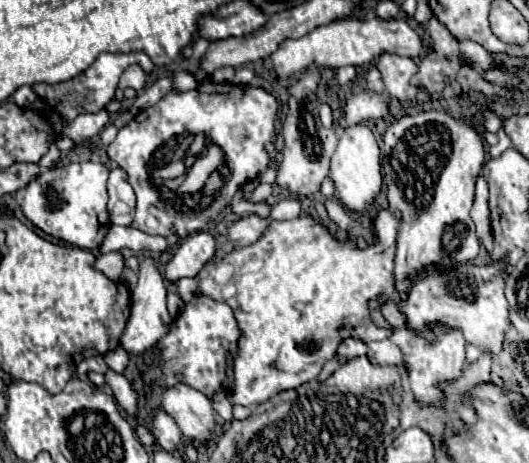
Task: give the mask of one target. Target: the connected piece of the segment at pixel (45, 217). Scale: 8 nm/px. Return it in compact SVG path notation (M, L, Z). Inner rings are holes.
M70 163L42 171L24 191L22 213L44 233L82 249L98 249L110 229L106 211L108 169L102 163Z

